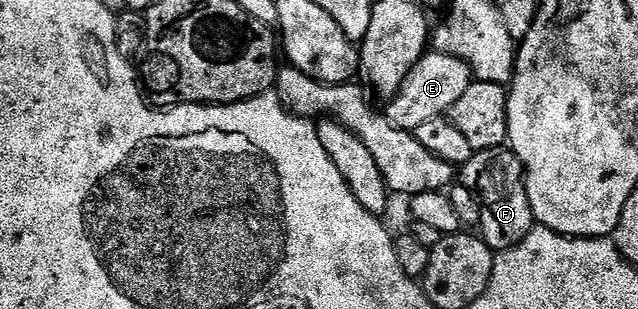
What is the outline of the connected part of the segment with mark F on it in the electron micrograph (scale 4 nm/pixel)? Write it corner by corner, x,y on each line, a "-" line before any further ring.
507,146
475,152
470,161
459,168
458,179
475,193
482,205
478,234
492,252
499,253
518,245
532,231
534,220
526,193
524,166

